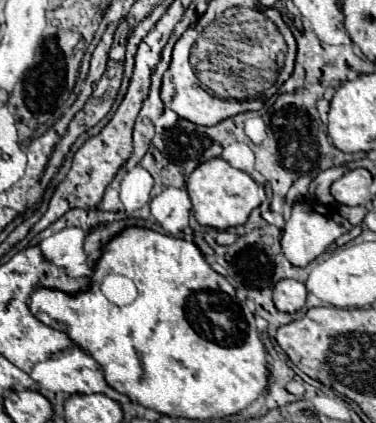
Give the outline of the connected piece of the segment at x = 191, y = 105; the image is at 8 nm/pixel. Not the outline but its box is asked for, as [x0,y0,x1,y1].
[162,24,264,126]

